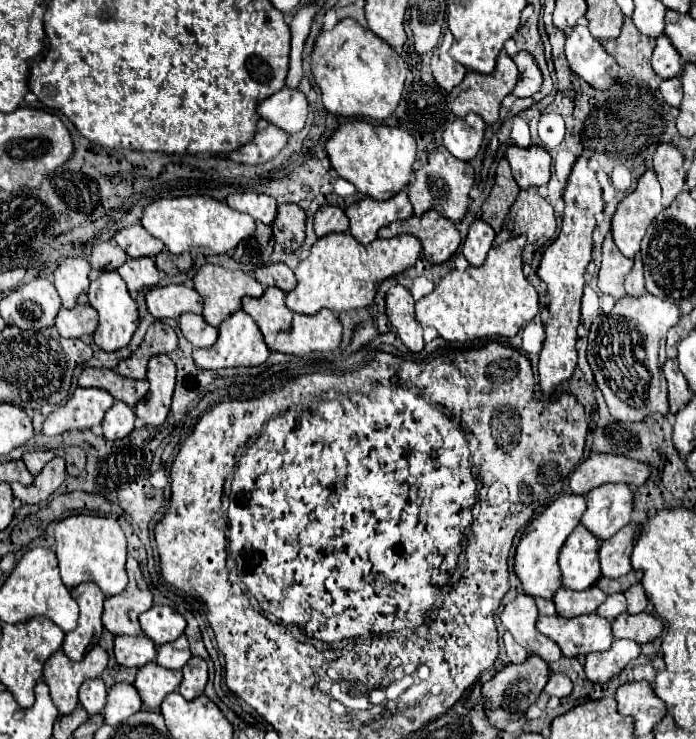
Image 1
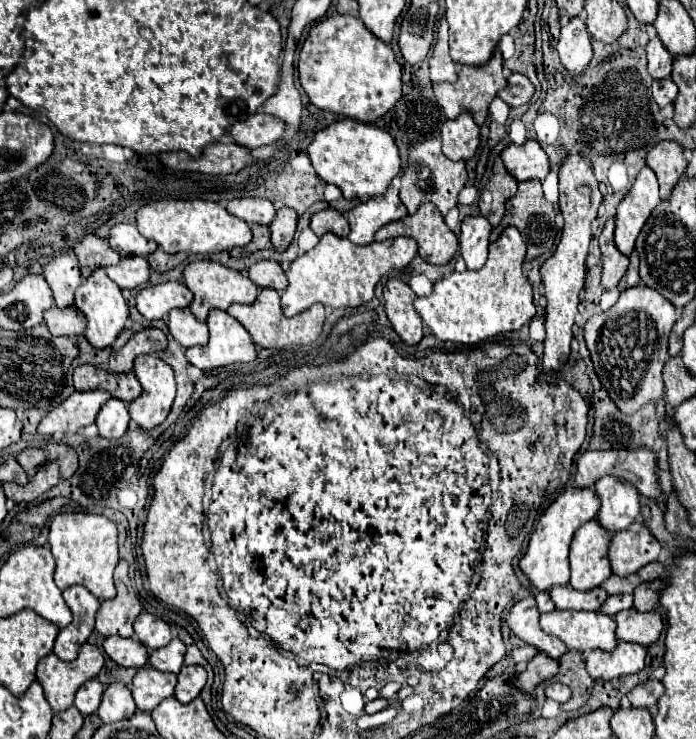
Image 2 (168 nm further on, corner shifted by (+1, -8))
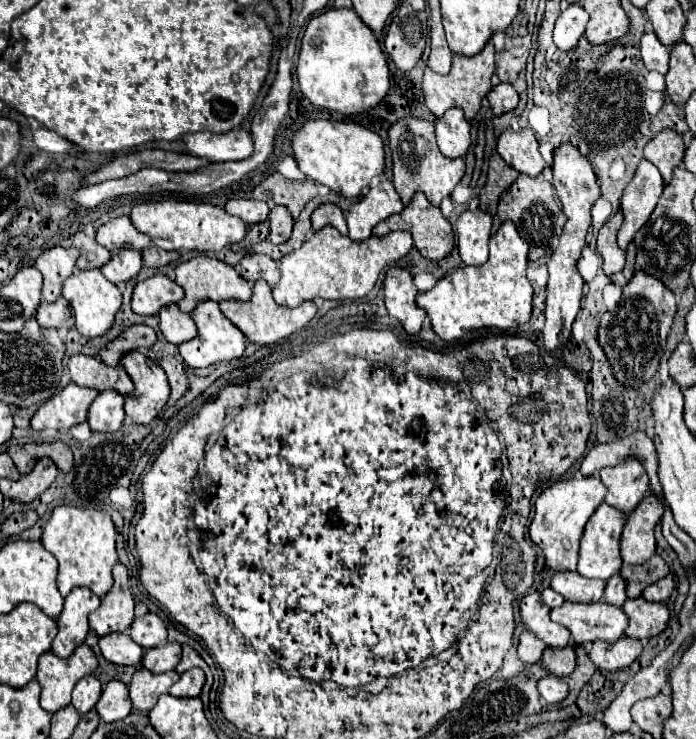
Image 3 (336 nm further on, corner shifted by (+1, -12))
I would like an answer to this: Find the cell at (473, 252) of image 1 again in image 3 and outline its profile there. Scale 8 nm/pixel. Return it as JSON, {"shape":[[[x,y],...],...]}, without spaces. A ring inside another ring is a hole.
{"shape":[[[467,210],[457,220],[457,248],[461,260],[469,266],[487,262],[487,244],[491,232],[491,216],[487,212]]]}

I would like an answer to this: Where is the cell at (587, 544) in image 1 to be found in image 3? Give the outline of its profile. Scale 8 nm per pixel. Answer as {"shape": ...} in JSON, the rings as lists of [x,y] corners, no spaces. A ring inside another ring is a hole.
{"shape":[[[601,504],[597,508],[597,512],[589,518],[583,538],[581,538],[581,550],[579,550],[579,564],[577,564],[577,572],[585,578],[597,578],[597,580],[609,580],[613,574],[619,572],[621,568],[621,556],[619,556],[619,538],[621,538],[621,530],[623,530],[623,522],[625,518],[621,516],[621,512],[617,512],[615,508],[609,508],[607,504]]]}

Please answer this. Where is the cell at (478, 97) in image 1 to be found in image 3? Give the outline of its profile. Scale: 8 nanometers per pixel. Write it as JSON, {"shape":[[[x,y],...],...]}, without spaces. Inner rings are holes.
{"shape":[[[493,42],[487,44],[485,50],[479,52],[479,56],[455,56],[453,58],[453,66],[449,76],[439,76],[435,72],[431,72],[429,68],[425,70],[423,76],[423,96],[425,96],[425,106],[437,116],[441,118],[449,108],[461,108],[465,112],[467,120],[473,120],[481,108],[481,100],[491,92],[493,84],[491,84],[491,76],[495,74],[495,46]]]}

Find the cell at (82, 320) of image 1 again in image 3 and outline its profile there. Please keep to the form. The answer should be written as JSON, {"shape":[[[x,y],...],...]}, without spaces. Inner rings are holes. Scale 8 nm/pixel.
{"shape":[[[59,298],[53,304],[41,302],[41,308],[37,310],[35,318],[43,328],[55,328],[55,330],[59,330],[59,328],[67,328],[67,330],[75,328],[73,312],[69,310],[69,302],[65,298]]]}

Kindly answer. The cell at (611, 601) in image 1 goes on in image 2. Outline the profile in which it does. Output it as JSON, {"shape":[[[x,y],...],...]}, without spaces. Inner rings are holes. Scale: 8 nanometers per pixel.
{"shape":[[[621,594],[621,596],[607,596],[605,604],[601,606],[599,612],[607,616],[615,616],[621,610],[627,610],[633,606],[633,594]]]}

